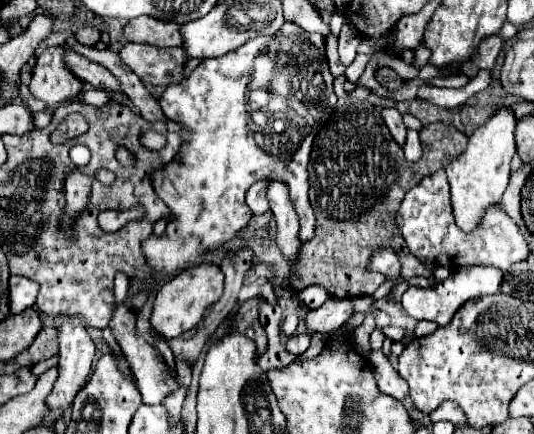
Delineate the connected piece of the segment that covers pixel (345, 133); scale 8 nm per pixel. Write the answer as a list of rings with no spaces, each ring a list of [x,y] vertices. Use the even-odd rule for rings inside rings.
[[[369,97],[367,101],[359,101],[349,107],[337,107],[329,121],[321,127],[321,131],[315,137],[313,151],[311,151],[311,163],[309,163],[309,199],[317,215],[317,225],[315,225],[315,235],[311,241],[307,241],[299,253],[297,259],[291,265],[291,275],[289,275],[289,287],[299,293],[309,285],[321,285],[329,291],[331,297],[335,299],[353,299],[361,295],[371,295],[377,291],[377,287],[385,281],[383,275],[379,273],[369,273],[367,263],[369,255],[377,247],[393,247],[401,251],[401,275],[405,279],[411,277],[429,277],[429,271],[411,255],[407,249],[407,243],[403,241],[403,235],[397,227],[395,215],[397,209],[409,189],[419,185],[419,181],[431,173],[435,173],[441,167],[447,167],[451,159],[459,157],[465,147],[467,147],[467,135],[461,133],[459,129],[445,125],[445,123],[433,123],[421,131],[421,143],[423,143],[423,157],[415,163],[409,163],[403,157],[403,149],[393,141],[383,117],[381,117],[381,107],[377,105],[375,97]]]

